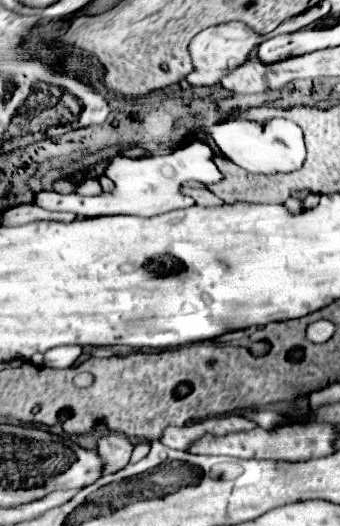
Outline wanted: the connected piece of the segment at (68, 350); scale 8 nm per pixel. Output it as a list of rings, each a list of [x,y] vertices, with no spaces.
[[[64,345],[64,347],[54,347],[50,351],[46,351],[44,355],[44,365],[46,367],[58,367],[58,369],[66,369],[72,367],[76,363],[76,359],[80,357],[82,347],[78,345]]]

